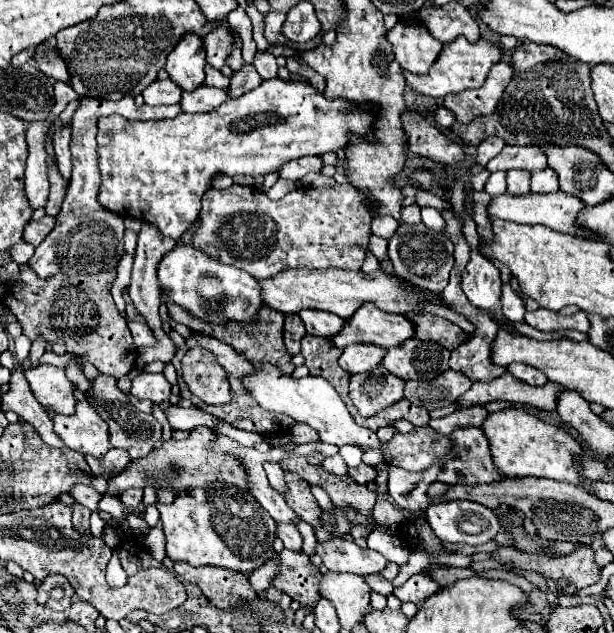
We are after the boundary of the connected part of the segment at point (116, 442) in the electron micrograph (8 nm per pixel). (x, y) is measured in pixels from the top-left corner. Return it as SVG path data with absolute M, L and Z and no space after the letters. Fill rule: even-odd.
M100 373L94 381L92 387L86 393L88 403L98 411L98 415L108 423L108 433L110 433L110 445L112 447L120 447L126 449L130 453L130 459L136 461L144 455L148 455L154 449L154 443L160 441L162 437L162 425L150 415L150 413L142 413L140 409L136 409L128 395L122 393L116 385L116 379L112 379L112 375Z

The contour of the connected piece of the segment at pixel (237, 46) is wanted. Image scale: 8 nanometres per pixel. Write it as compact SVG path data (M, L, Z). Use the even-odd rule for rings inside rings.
M232 29L232 37L234 37L234 47L232 47L232 51L230 51L230 55L228 55L228 59L226 59L226 65L232 69L232 71L240 71L242 67L244 67L244 59L242 59L242 55L240 55L240 51L242 51L242 39L238 37L238 33Z

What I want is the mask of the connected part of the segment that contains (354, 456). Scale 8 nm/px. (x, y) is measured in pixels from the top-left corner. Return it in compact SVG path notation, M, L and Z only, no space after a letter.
M346 445L346 447L342 447L342 455L344 455L348 467L358 467L362 463L362 451L358 447Z

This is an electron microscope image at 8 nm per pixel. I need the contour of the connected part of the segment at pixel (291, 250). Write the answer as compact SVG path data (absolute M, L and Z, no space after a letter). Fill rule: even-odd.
M350 183L320 187L320 189L298 187L280 201L268 199L268 195L256 187L232 185L228 189L208 189L202 197L200 219L202 225L200 231L196 233L194 247L208 251L208 255L214 255L214 259L218 259L220 263L248 271L256 279L268 279L290 267L306 267L306 269L336 267L336 269L360 271L368 253L368 239L372 235L370 231L372 215L362 205L362 195L354 191Z

